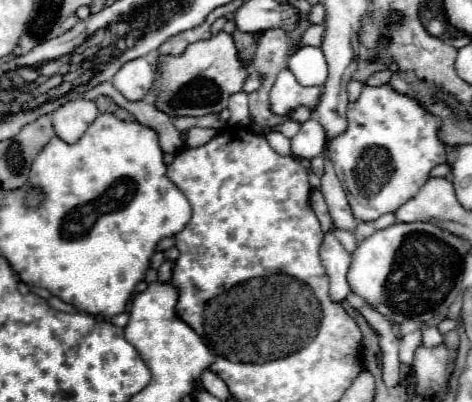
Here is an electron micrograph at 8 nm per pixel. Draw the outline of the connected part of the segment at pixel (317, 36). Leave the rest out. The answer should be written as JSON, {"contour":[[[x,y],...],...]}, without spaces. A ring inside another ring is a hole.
{"contour":[[[311,25],[303,33],[303,39],[297,43],[299,47],[303,45],[313,45],[313,47],[321,47],[321,41],[323,41],[323,29],[325,25]]]}

